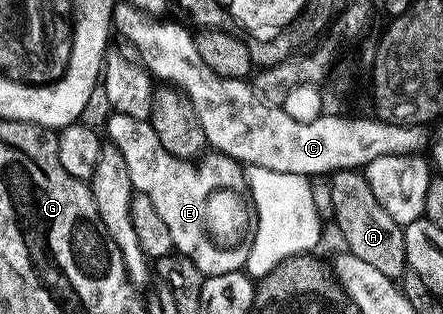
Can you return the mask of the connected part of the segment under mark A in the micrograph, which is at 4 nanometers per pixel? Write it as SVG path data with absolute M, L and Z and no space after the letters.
M360 170L335 171L331 175L331 208L337 218L337 227L345 238L348 254L368 261L374 269L379 269L383 277L394 281L406 274L405 232L402 224L396 223L377 201Z

